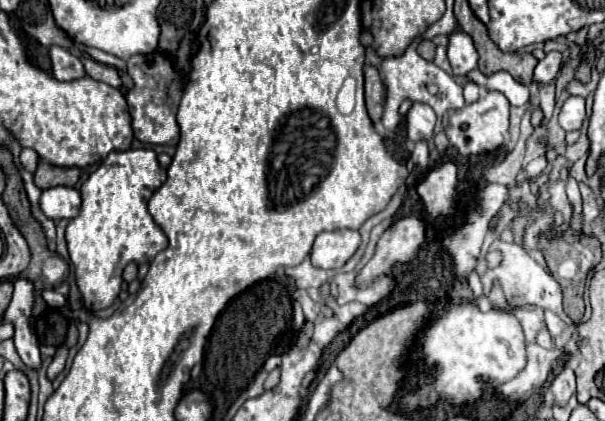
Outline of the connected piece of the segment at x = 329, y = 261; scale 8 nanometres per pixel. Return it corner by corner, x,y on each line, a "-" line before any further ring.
357,230
321,232
311,248
311,264
323,270
341,268
359,248
361,236

